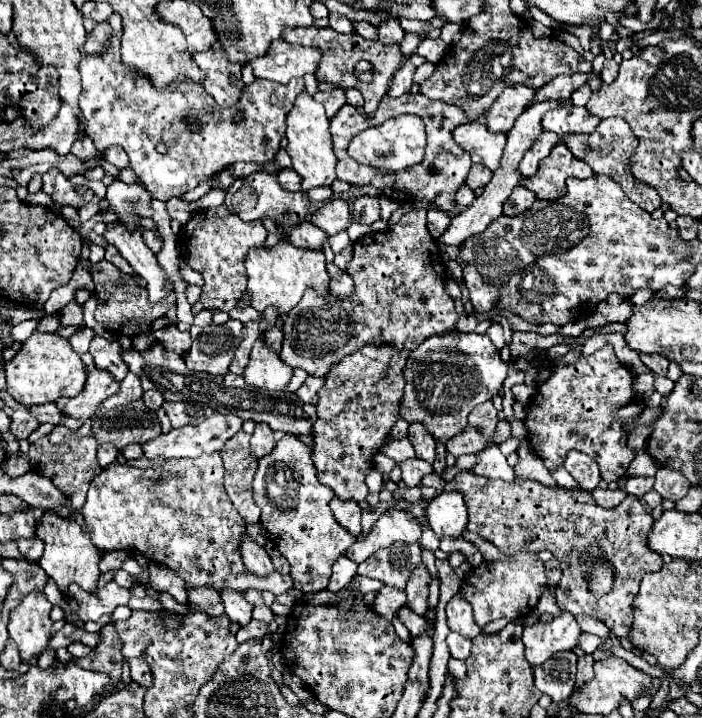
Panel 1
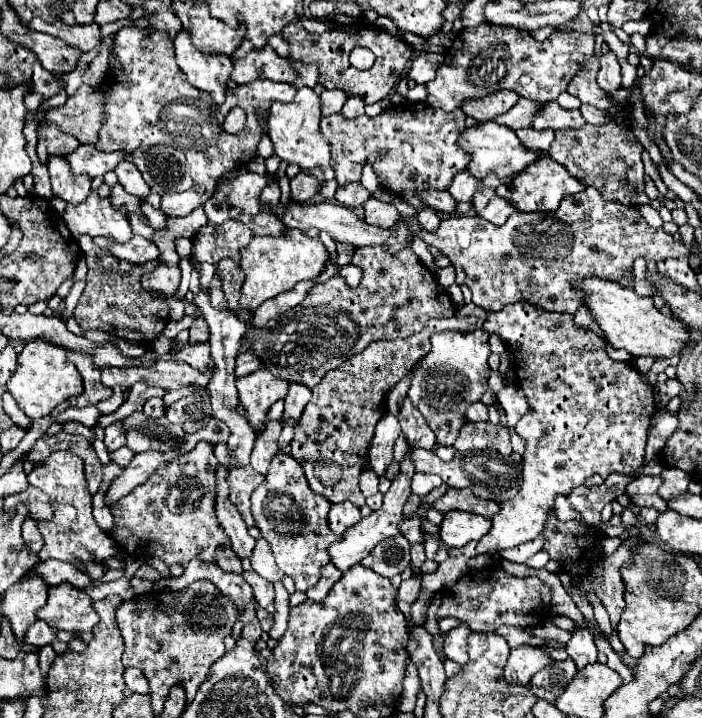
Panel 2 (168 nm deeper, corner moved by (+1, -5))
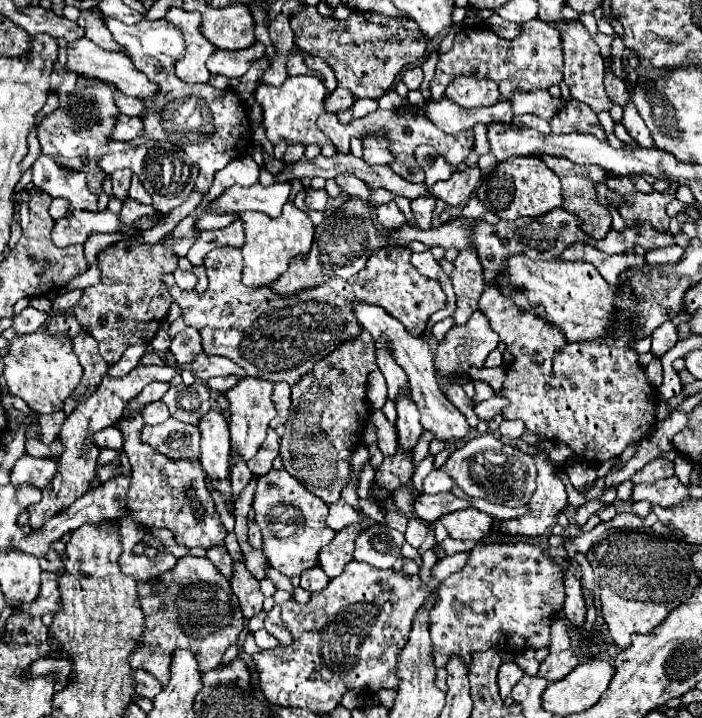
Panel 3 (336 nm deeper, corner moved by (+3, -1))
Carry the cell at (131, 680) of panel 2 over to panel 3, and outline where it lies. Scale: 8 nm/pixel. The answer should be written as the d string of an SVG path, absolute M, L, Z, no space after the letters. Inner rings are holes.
M149 675L149 679L135 679L135 693L147 699L153 699L161 691L161 683Z

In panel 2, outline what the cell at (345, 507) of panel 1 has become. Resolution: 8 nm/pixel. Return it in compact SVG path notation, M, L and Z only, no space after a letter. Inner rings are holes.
M349 501L337 503L337 505L331 505L331 511L329 511L329 529L335 535L343 535L345 529L353 527L359 519L361 515L355 505L349 505Z

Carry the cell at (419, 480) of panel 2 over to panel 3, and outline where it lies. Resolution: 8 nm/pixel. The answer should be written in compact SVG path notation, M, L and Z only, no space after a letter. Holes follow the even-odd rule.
M431 471L423 479L423 491L425 493L443 493L443 491L451 491L451 487L453 487L453 481L443 471Z

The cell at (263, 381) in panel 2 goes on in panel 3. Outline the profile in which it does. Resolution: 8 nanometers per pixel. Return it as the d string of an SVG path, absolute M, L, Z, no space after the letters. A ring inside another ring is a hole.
M243 377L243 381L239 381L233 389L229 389L225 395L231 403L231 415L229 415L229 431L231 431L231 457L233 455L241 455L245 461L251 459L259 445L265 441L267 435L267 427L269 421L277 415L275 403L271 401L271 393L273 393L273 383L259 379L259 377Z

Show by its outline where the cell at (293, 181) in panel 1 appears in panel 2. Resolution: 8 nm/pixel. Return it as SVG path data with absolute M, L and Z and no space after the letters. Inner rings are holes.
M299 173L291 179L291 199L305 203L309 199L313 199L319 191L319 181L313 175L307 173Z

